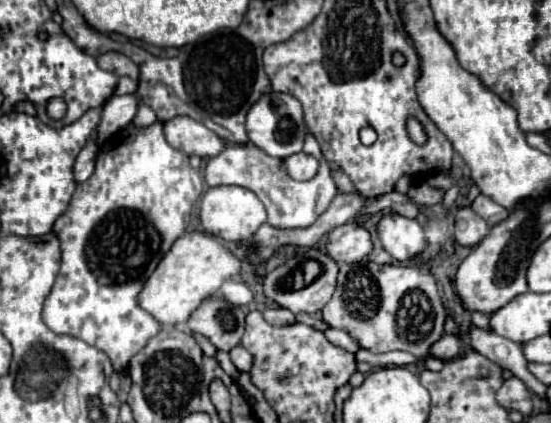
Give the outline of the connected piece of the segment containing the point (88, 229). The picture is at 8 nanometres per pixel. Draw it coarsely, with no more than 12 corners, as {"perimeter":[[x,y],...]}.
{"perimeter":[[163,123],[115,133],[55,221],[43,323],[113,369],[201,175]]}

